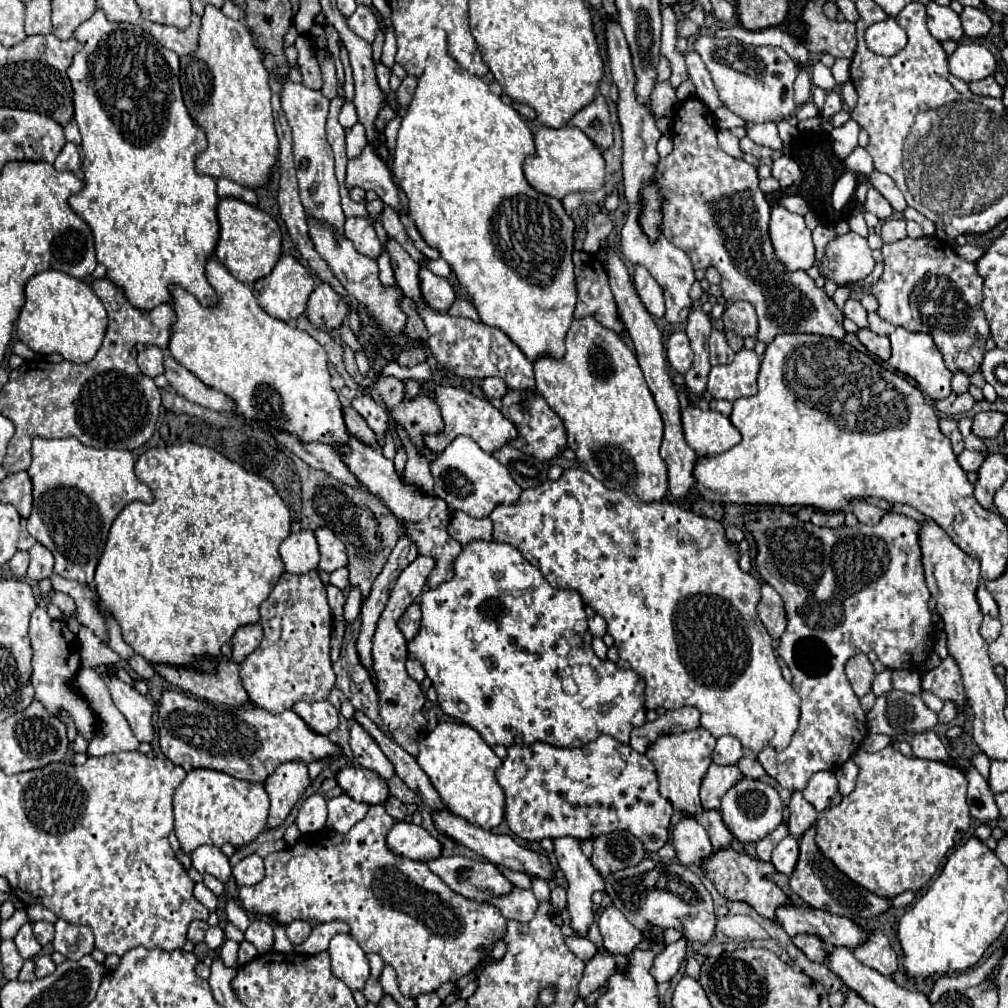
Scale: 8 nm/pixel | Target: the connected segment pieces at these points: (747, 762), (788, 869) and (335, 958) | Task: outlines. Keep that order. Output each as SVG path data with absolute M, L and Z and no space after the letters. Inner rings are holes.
M745 755L741 761L739 761L739 771L745 775L745 777L753 777L753 779L759 779L759 777L763 777L765 775L765 771L763 771L763 767L759 765L759 761L755 759L755 757L751 757L751 755Z
M787 835L781 843L777 843L777 847L773 849L773 855L771 855L771 863L773 867L783 873L783 875L791 875L793 869L795 869L795 863L797 863L797 857L799 857L799 847L797 847L797 839Z
M335 935L327 947L331 955L331 973L351 989L363 989L369 977L369 963L351 935Z

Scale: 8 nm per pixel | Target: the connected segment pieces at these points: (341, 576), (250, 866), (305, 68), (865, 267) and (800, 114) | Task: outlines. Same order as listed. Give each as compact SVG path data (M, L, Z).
M343 567L343 569L335 569L331 573L331 579L329 579L331 585L339 587L339 589L347 589L349 587L349 569Z
M249 855L233 867L233 879L239 887L255 885L263 879L263 859L259 855Z
M299 35L295 41L295 47L299 51L297 67L301 69L303 85L309 89L321 89L321 69L319 69L319 63L315 59L315 51L311 49L311 43L307 41L307 37Z
M857 233L835 237L827 243L819 273L825 279L835 281L839 287L863 281L875 267L867 239Z
M807 101L805 105L801 105L801 107L797 109L797 115L795 115L795 117L801 121L801 119L811 119L811 117L817 117L819 113L821 113L821 111L817 109L817 105L815 105L813 101Z

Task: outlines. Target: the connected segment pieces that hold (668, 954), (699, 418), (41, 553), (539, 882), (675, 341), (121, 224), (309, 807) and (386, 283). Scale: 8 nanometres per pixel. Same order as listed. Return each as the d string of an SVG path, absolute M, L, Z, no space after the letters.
M685 937L667 945L665 951L655 957L655 963L651 967L651 975L655 977L655 981L657 983L671 981L675 977L675 973L679 971L685 955L687 955L687 939Z
M687 405L681 411L683 433L687 445L699 455L717 455L741 441L739 431L731 421L715 411L701 411L695 405Z
M35 543L29 549L29 557L31 557L31 563L29 563L27 575L33 581L41 581L53 573L53 555L47 547L43 547L41 543Z
M531 877L531 889L535 893L535 897L539 901L547 901L549 899L549 885L545 879L539 879L539 877Z
M683 331L673 333L667 341L667 359L671 367L679 373L687 373L687 369L693 363L693 351L689 347L689 339Z
M99 9L93 13L93 17L89 21L85 21L85 23L81 23L77 27L75 39L83 45L83 49L73 57L73 63L67 69L67 77L71 79L71 85L73 85L75 121L79 125L81 137L83 137L81 147L83 147L83 153L85 153L85 161L83 161L81 169L85 173L85 179L83 179L85 185L77 195L69 197L69 205L91 227L93 237L95 237L97 261L107 267L107 277L117 287L121 287L125 291L125 295L127 295L127 299L131 301L133 307L139 307L139 309L147 311L147 309L153 309L159 303L169 303L171 301L169 291L167 291L169 283L177 283L185 291L193 293L199 299L201 305L217 303L217 295L215 295L215 291L211 289L211 285L205 279L205 261L215 251L217 237L219 237L219 223L217 223L217 215L215 215L219 197L217 197L215 179L209 177L209 175L197 175L197 171L195 171L195 163L193 163L195 155L201 153L207 147L207 139L205 139L203 129L199 125L195 125L195 121L191 119L191 115L187 113L187 107L183 103L181 85L179 85L179 57L171 49L165 49L163 45L159 45L159 41L155 41L149 33L141 31L139 27L135 27L131 23L111 23L111 21L107 21L103 11L99 11Z
M313 793L311 797L307 797L301 807L299 807L299 815L297 815L297 827L299 831L305 833L317 833L323 829L327 819L327 809L325 809L325 797L319 793Z
M383 249L383 253L381 253L381 257L377 259L377 263L379 263L379 281L383 283L383 287L395 287L395 279L393 279L393 269L391 269L391 263L389 263L389 255L385 253L385 249Z

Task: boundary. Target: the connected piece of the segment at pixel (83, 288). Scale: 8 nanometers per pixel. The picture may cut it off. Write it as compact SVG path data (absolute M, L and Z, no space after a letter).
M43 271L25 285L25 303L17 319L17 339L41 355L59 353L73 363L87 363L101 347L107 327L107 311L93 289L67 273Z

